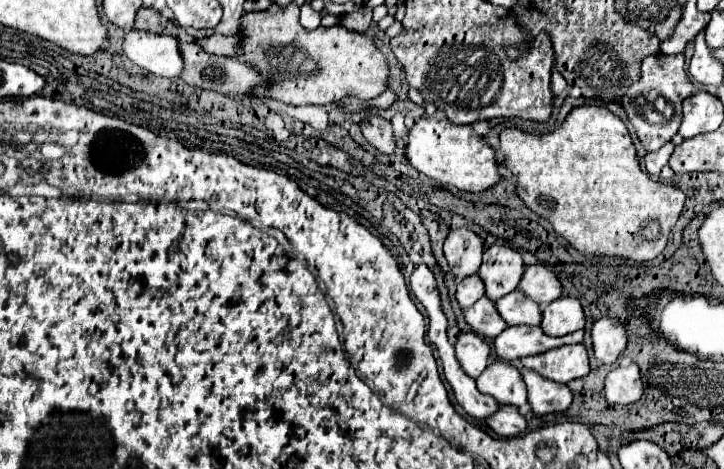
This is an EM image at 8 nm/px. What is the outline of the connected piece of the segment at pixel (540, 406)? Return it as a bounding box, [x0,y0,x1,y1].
[523,370,573,416]

